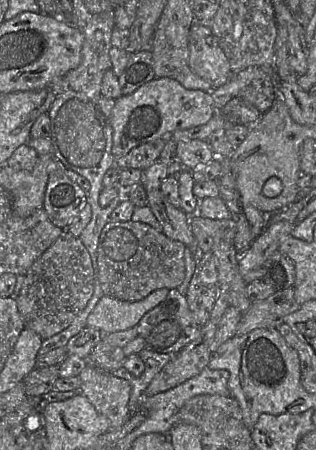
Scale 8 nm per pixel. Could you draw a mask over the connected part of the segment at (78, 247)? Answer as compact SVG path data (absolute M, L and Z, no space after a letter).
M63 229L61 235L31 265L26 279L16 298L19 314L24 327L36 332L43 340L67 328L87 306L94 291L94 272L90 254L80 237Z

